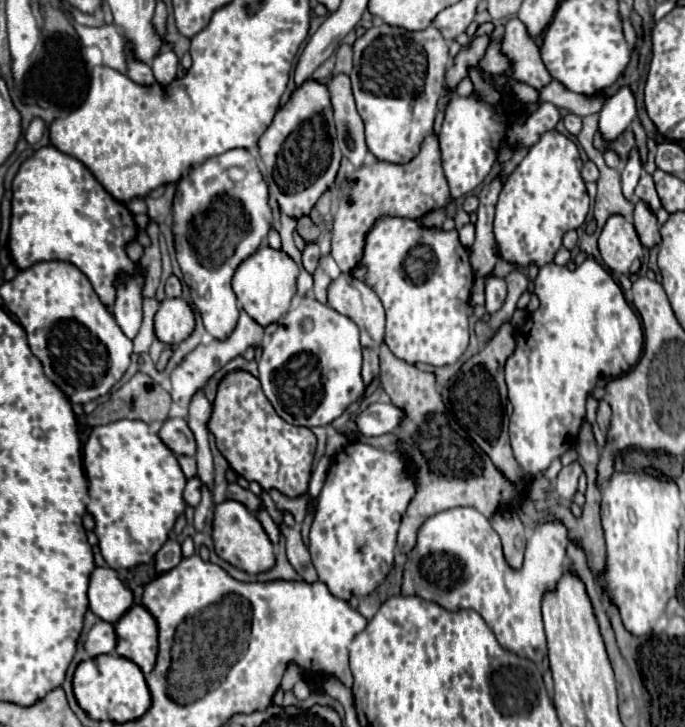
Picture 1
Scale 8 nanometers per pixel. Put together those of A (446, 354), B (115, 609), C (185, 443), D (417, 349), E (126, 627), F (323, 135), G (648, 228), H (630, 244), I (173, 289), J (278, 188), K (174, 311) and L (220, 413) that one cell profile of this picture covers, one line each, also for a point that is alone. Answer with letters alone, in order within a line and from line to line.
A D
B
C
E
F J
G
H
I
K
L

